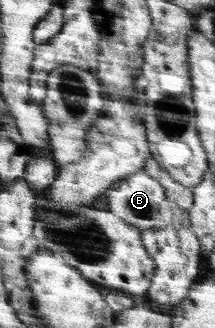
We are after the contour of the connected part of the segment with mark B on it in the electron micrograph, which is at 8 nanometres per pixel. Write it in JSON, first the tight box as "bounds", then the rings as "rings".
{"bounds":[108,170,193,232],"rings":[[[146,170],[125,177],[121,183],[108,192],[110,209],[116,214],[134,223],[144,232],[170,226],[180,228],[193,227],[193,221],[189,210],[184,209],[175,201],[171,201],[168,190],[164,184],[151,176]]]}

